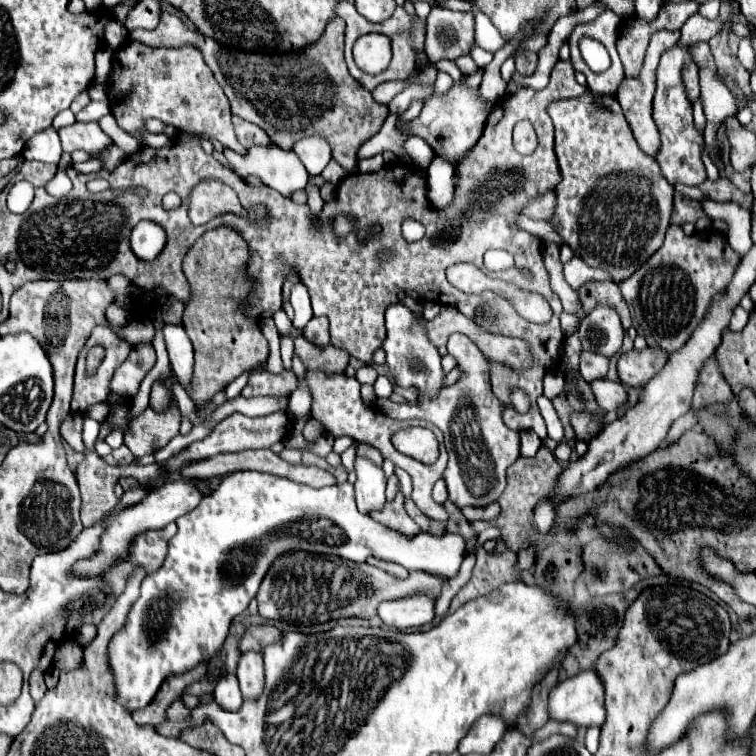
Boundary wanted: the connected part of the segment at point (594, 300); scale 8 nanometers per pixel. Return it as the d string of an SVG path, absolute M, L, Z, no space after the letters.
M588 281L576 293L578 293L578 299L582 303L584 315L590 313L596 305L610 305L620 315L620 321L624 325L624 329L632 327L628 305L626 305L626 301L624 301L624 297L622 297L622 293L620 293L620 289L614 281Z

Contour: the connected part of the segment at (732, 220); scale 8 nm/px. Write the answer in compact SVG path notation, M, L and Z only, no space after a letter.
M702 201L704 211L708 211L714 219L728 221L728 245L738 253L744 255L752 247L750 237L750 211L742 209L738 203L716 203L716 201Z

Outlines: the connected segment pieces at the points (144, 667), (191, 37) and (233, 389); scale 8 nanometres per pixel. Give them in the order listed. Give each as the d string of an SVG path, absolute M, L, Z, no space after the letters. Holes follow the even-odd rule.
M238 471L238 473L232 473L232 475L228 475L228 477L226 477L226 479L224 479L224 481L222 481L222 483L218 485L218 489L216 489L216 491L212 491L212 495L210 495L210 497L204 497L204 499L200 501L200 505L198 505L196 509L192 509L190 513L182 515L182 517L180 517L180 519L176 521L176 523L178 523L178 533L176 533L176 535L174 535L174 537L170 539L170 543L168 543L168 555L166 555L166 559L164 559L164 565L162 565L160 569L156 569L154 573L148 573L148 575L144 577L144 581L142 581L142 587L140 587L140 599L138 599L138 601L136 601L134 605L132 605L132 609L130 609L130 613L128 613L128 617L126 617L126 623L122 625L122 629L120 629L118 633L114 633L114 637L112 637L110 645L108 645L108 665L110 665L110 671L112 671L112 679L114 679L114 689L116 689L116 701L118 701L118 703L122 703L122 707L126 707L128 711L134 711L134 709L146 707L146 705L148 705L148 703L150 703L150 701L154 699L154 695L158 693L160 685L162 685L162 683L164 683L164 681L166 681L166 679L168 679L170 675L182 675L184 671L188 671L188 669L194 669L194 667L196 667L198 663L204 663L204 661L210 661L212 657L218 657L218 653L220 653L220 649L222 649L222 643L224 643L224 639L228 637L228 629L230 629L230 623L232 623L232 619L234 619L236 615L240 615L240 613L242 613L242 611L244 611L244 609L248 607L248 603L250 603L250 601L252 601L252 599L256 597L256 593L258 593L258 587L260 587L260 583L262 583L262 579L264 579L266 571L270 569L270 565L272 565L272 563L274 563L274 561L276 561L276 559L278 559L280 555L284 555L284 553L290 553L290 551L294 551L294 549L302 549L302 541L296 541L296 537L292 537L292 535L282 535L282 533L280 533L280 535L276 537L276 533L274 533L274 531L276 531L276 529L282 529L282 527L288 527L288 525L290 525L290 523L294 523L294 521L302 521L302 519L308 519L308 517L314 517L314 519L322 519L322 517L326 517L326 519L330 519L330 521L332 521L334 525L338 525L338 527L340 527L340 529L344 531L344 539L346 539L346 541L344 541L342 545L338 545L338 547L336 547L336 545L332 547L332 545L324 545L324 543L322 543L322 545L320 545L318 549L306 549L306 551L316 551L316 553L328 553L328 555L338 555L338 557L342 557L342 559L350 559L350 561L356 561L356 563L362 563L362 561L366 561L366 559L368 559L370 555L374 555L374 557L380 557L380 559L386 559L386 561L396 561L396 563L402 563L402 565L404 565L406 569L410 569L410 571L412 571L412 569L418 569L418 571L428 571L428 573L434 573L434 575L438 575L438 577L444 577L444 579L450 579L450 577L454 577L454 575L458 573L458 569L460 569L460 563L462 563L462 553L464 553L464 539L462 539L460 535L454 535L454 533L446 533L444 537L434 537L434 535L428 535L428 533L420 533L420 535L418 535L418 537L414 537L414 539L406 539L404 535L400 535L400 533L392 531L392 529L388 529L388 527L380 525L380 523L378 523L378 521L374 521L372 517L368 517L368 515L362 515L362 513L360 513L360 511L356 509L354 486L348 481L342 484L338 484L336 485L336 487L322 487L322 489L314 489L314 487L308 487L308 485L302 485L302 483L296 483L296 481L290 481L290 479L286 479L286 477L278 477L278 475L272 475L272 473L260 473L260 471ZM246 545L252 545L252 547L256 547L256 551L254 551L254 553L252 553L252 551L248 551L248 547L246 547ZM250 553L252 553L252 559L254 559L254 561L252 561L252 565L250 565L250 567L242 567L242 565L240 565L240 567L236 567L236 561L248 561Z
M163 11L156 29L132 29L130 39L138 39L152 47L178 47L190 43L198 47L212 69L214 77L222 85L230 99L232 113L262 127L272 143L290 149L296 141L312 135L320 135L332 147L332 161L344 167L346 173L358 169L358 149L364 141L374 137L384 119L388 117L388 105L376 103L372 93L352 79L344 61L344 29L346 23L336 17L326 27L326 33L310 45L310 49L292 51L286 55L256 55L234 53L210 37L202 37L198 31L186 29L176 15Z
M250 371L242 373L240 377L236 377L236 379L226 387L226 397L228 397L228 399L232 399L232 397L240 395L240 391L242 391L242 389L244 389L244 385L248 383L248 379L250 379Z

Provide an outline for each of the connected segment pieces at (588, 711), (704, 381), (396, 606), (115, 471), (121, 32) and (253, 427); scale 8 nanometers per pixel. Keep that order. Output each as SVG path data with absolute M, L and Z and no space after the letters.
M590 669L558 681L548 693L548 715L554 721L568 721L576 727L602 725L606 717L604 687Z
M714 353L704 363L704 367L700 369L698 383L694 387L692 403L694 403L696 409L700 409L702 405L710 405L710 403L718 403L718 401L728 401L730 397L732 397L730 385L724 379L724 375L720 373L718 359L716 359L716 353Z
M414 595L398 601L384 601L378 607L378 617L382 623L396 629L410 629L430 623L434 619L434 601L426 595Z
M92 453L78 465L78 485L82 493L82 523L92 527L104 515L116 509L118 499L114 485L122 475L122 467L108 465L100 455Z
M110 19L104 27L104 41L108 47L112 47L114 51L126 41L126 29L122 23L118 23L116 19Z
M276 411L274 415L264 415L264 417L246 417L242 413L232 413L222 423L218 423L216 429L206 439L194 441L178 457L168 459L166 469L168 471L178 471L184 461L204 459L204 457L212 457L212 455L218 455L218 453L236 453L236 451L244 451L244 449L272 447L276 441L282 441L282 437L288 435L288 423L290 423L290 417L286 413L282 413L282 411Z

